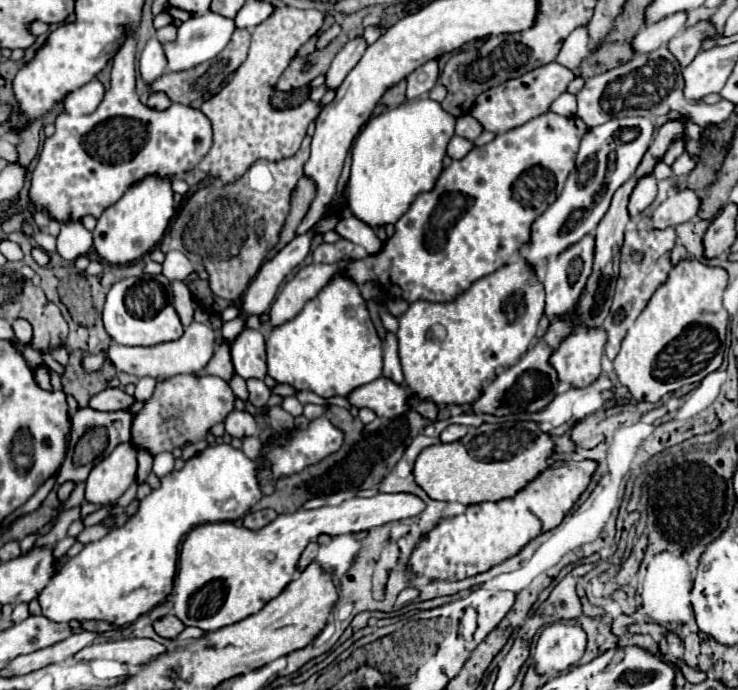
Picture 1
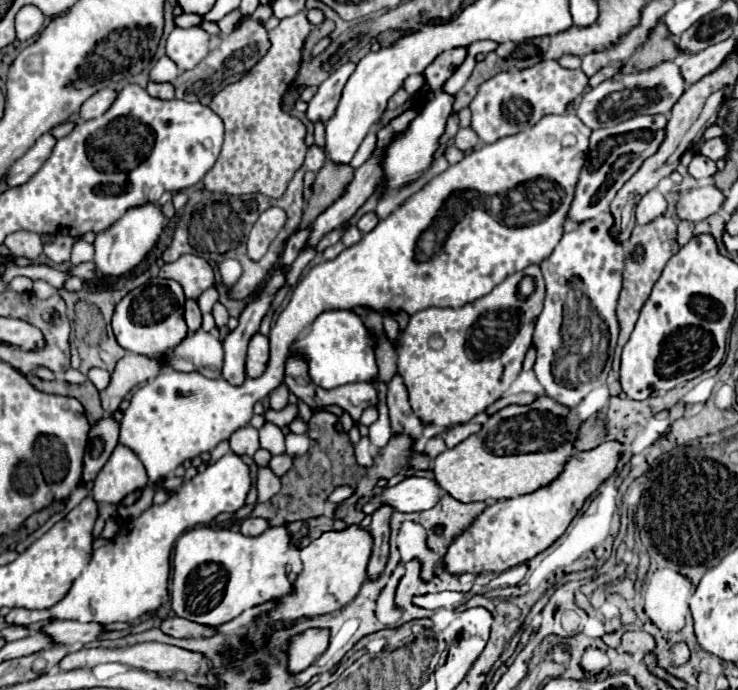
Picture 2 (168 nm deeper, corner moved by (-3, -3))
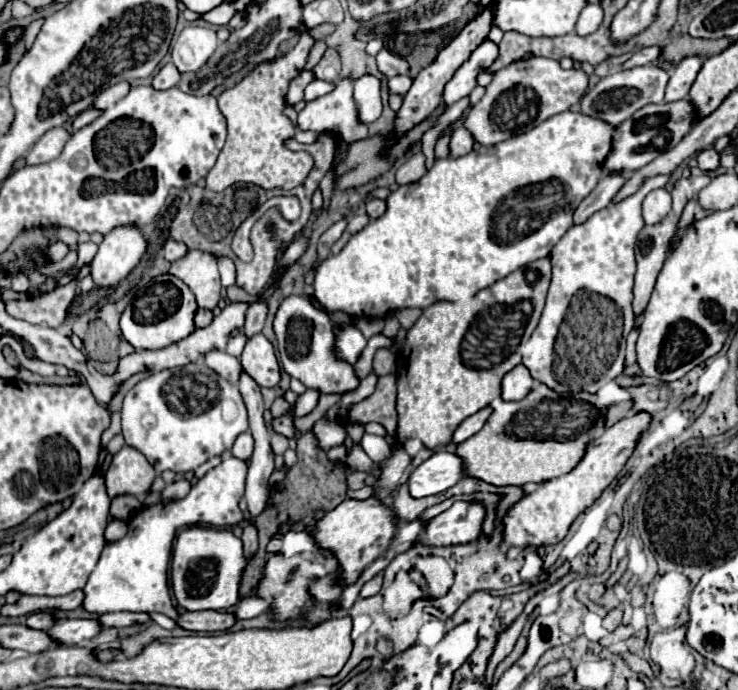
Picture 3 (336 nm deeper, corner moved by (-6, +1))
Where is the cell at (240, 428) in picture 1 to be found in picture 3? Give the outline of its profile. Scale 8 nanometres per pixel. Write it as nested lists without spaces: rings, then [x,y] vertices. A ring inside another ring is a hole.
[[[243,432],[237,436],[233,448],[231,448],[231,454],[235,458],[241,458],[241,460],[249,460],[251,454],[253,454],[253,436],[249,432]]]

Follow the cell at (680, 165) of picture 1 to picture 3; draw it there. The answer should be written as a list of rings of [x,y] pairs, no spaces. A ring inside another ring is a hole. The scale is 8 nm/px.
[[[707,148],[707,150],[701,150],[697,154],[697,162],[699,162],[699,168],[703,172],[713,172],[719,168],[719,154],[713,150],[713,148]]]

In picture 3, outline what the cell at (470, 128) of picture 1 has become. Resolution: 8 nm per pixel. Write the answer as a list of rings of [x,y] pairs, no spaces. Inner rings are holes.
[[[461,126],[461,128],[457,128],[455,132],[453,132],[453,136],[451,136],[451,158],[457,158],[457,156],[463,156],[463,154],[469,154],[471,150],[473,150],[473,146],[475,146],[475,138],[473,138],[473,134],[465,128],[465,126]]]

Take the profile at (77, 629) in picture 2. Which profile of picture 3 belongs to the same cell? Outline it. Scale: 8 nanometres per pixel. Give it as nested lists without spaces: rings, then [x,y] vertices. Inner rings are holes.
[[[113,612],[113,614],[101,614],[99,618],[99,626],[103,628],[123,628],[123,626],[131,626],[131,624],[147,624],[151,618],[143,612],[143,614],[135,614],[135,612]]]

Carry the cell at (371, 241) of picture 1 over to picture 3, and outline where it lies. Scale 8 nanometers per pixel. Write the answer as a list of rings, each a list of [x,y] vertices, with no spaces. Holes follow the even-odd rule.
[[[373,198],[373,200],[367,202],[367,216],[369,216],[369,218],[375,220],[375,218],[379,218],[383,212],[385,212],[385,202],[383,202],[383,200]]]

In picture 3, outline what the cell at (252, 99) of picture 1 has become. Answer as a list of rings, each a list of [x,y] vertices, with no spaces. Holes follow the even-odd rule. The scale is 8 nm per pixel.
[[[301,30],[297,44],[289,52],[271,62],[259,64],[239,84],[221,92],[219,110],[227,120],[227,142],[215,166],[207,174],[209,190],[223,192],[227,186],[237,182],[249,182],[265,190],[293,190],[307,178],[313,168],[313,158],[305,151],[293,151],[285,146],[287,140],[295,136],[295,124],[283,114],[283,108],[287,86],[305,68],[313,42],[309,30]]]

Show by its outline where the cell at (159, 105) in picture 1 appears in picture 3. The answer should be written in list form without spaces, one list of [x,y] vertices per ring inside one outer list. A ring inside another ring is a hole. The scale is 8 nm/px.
[[[169,62],[153,78],[153,88],[155,90],[169,90],[169,88],[177,86],[177,82],[179,82],[179,70]]]

